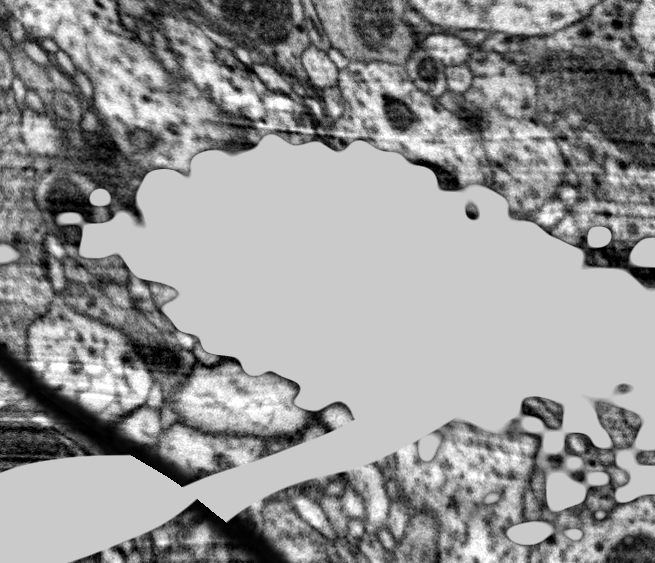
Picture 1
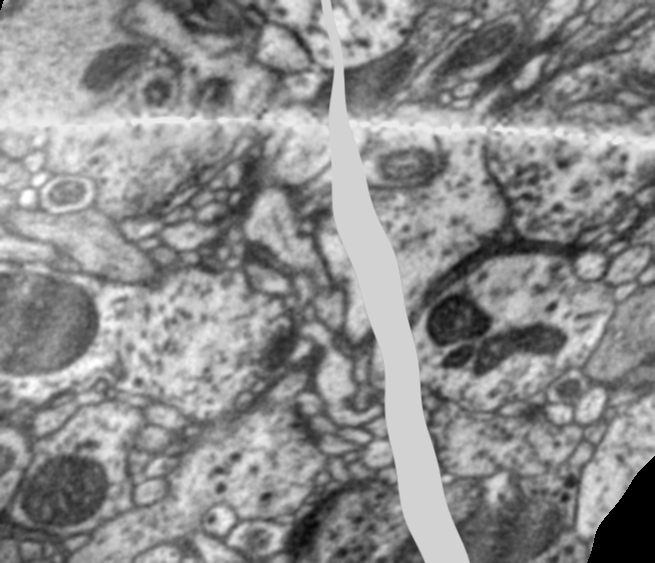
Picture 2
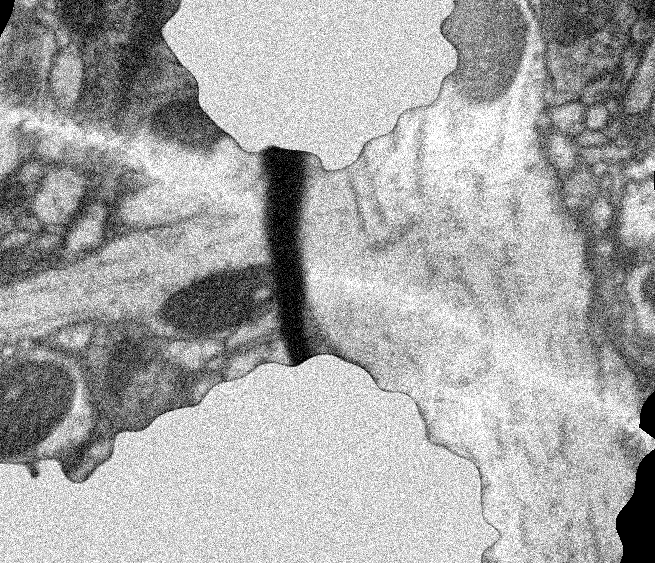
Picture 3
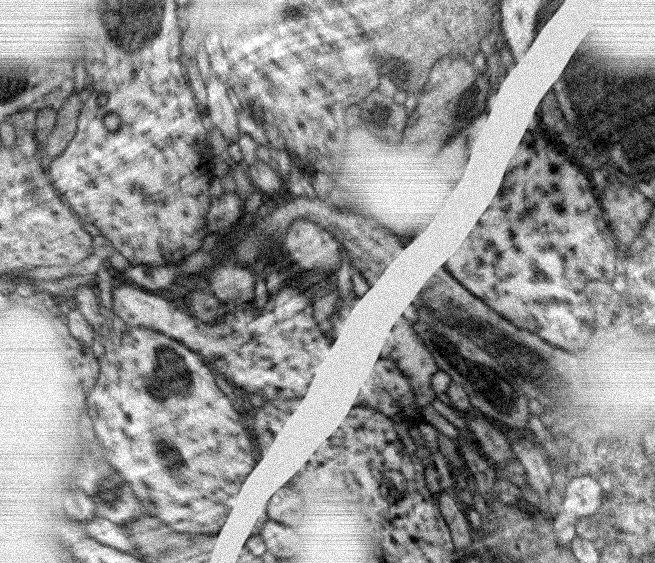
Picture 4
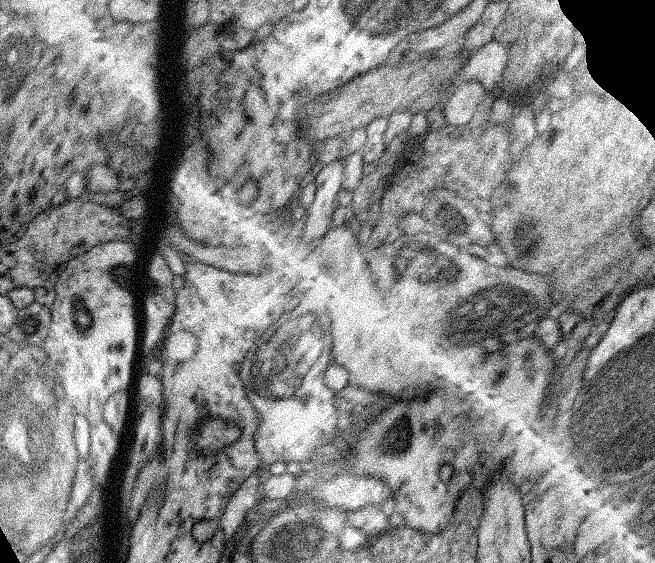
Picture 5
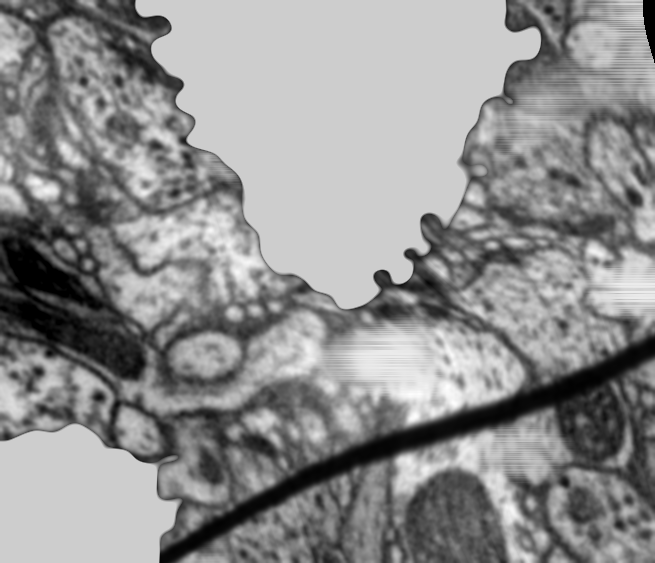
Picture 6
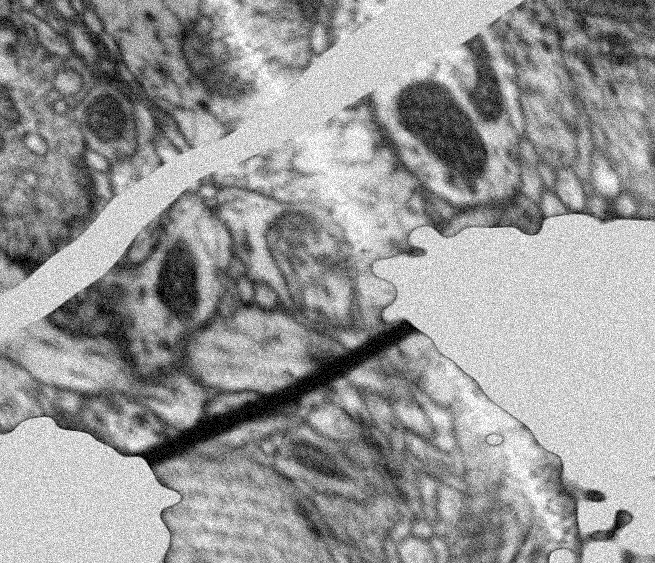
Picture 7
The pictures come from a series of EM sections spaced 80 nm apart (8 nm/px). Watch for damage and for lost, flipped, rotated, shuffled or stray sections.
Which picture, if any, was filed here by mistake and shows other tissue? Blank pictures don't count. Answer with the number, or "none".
3

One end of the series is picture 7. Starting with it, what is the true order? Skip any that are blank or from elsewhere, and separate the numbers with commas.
7, 5, 1, 2, 6, 4

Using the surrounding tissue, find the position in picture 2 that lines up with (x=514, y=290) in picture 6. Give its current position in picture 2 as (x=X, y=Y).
(x=266, y=451)

